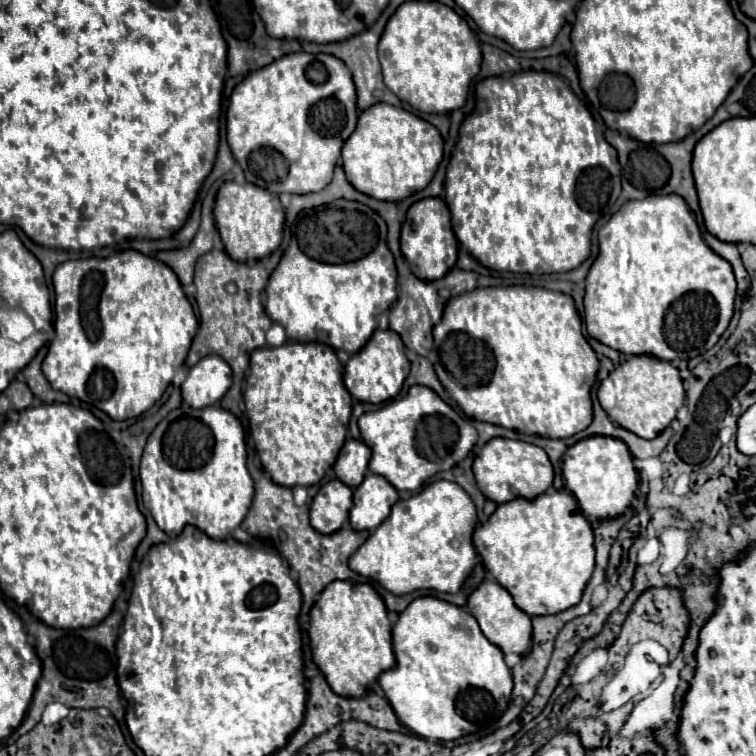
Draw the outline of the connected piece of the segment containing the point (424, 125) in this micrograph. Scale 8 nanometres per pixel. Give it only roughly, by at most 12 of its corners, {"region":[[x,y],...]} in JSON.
{"region":[[386,102],[342,146],[352,186],[398,202],[442,160],[442,136]]}

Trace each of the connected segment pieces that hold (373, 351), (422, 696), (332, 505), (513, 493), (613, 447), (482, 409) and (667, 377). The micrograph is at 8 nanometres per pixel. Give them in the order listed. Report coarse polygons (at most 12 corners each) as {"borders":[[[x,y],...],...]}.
{"borders":[[[376,330],[348,360],[344,384],[360,402],[400,392],[410,362],[394,330]],[[400,612],[378,676],[402,726],[448,742],[510,704],[512,672],[470,612]],[[324,484],[310,504],[320,534],[342,528],[352,508],[352,488]],[[492,438],[476,450],[478,488],[496,504],[546,492],[540,446]],[[590,436],[564,454],[566,488],[590,520],[616,518],[638,488],[622,440]],[[476,288],[434,326],[466,416],[568,438],[596,352],[568,294]],[[640,354],[598,388],[612,422],[656,438],[684,404],[676,366]]]}

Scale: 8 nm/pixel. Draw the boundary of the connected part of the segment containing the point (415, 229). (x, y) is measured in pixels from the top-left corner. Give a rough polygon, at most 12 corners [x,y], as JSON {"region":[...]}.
{"region":[[442,198],[410,206],[402,254],[420,280],[456,264],[458,242]]}

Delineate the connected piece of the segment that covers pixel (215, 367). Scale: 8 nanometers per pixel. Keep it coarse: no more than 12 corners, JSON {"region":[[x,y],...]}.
{"region":[[214,354],[188,370],[186,404],[204,408],[232,384],[232,370]]}

